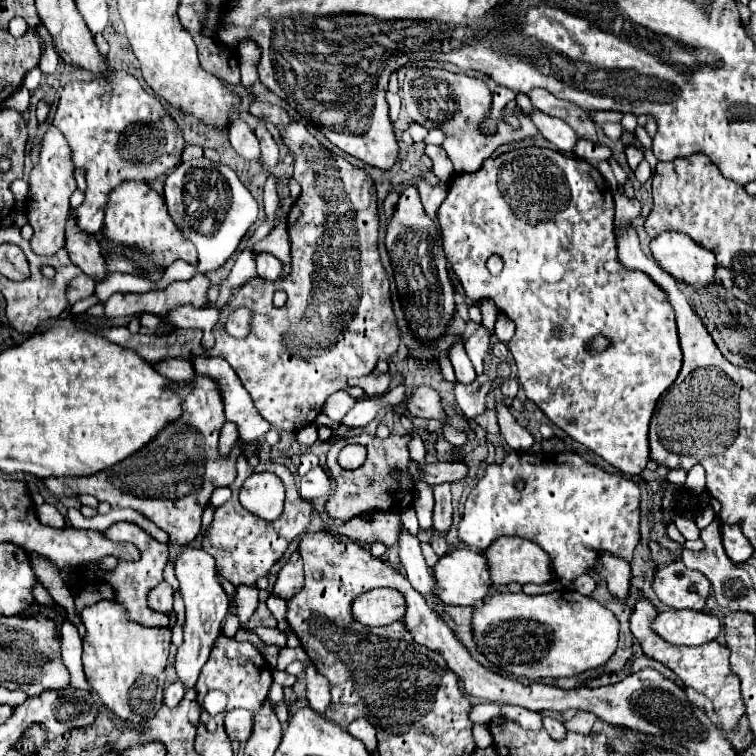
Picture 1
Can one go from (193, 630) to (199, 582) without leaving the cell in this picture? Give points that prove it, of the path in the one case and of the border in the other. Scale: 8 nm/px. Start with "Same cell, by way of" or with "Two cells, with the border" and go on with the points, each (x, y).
Same cell, by way of (191, 599)

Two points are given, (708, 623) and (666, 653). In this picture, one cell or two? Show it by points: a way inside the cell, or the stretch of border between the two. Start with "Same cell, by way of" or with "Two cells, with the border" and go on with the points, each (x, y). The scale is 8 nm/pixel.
Two cells, with the border (653, 629), (653, 631), (657, 632), (657, 635), (661, 636), (661, 639), (667, 640), (670, 644), (680, 646), (700, 646), (716, 641)

